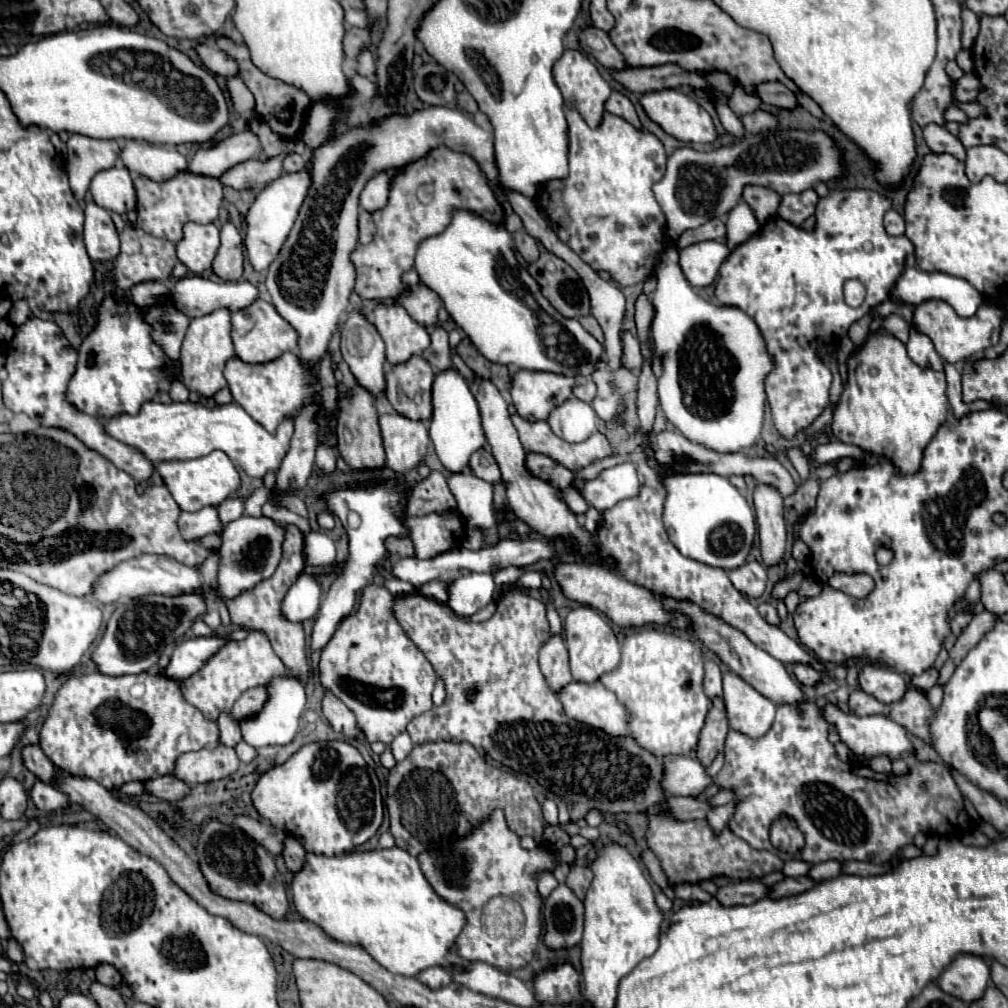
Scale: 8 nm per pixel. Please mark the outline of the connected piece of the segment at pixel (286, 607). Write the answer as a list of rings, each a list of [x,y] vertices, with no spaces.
[[[299,575],[299,579],[289,587],[281,601],[281,615],[291,623],[301,623],[311,619],[321,603],[321,591],[311,575]]]

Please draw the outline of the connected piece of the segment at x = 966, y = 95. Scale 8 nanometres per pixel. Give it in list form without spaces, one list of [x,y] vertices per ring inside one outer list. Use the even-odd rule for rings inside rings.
[[[963,75],[959,81],[955,81],[955,99],[957,101],[975,101],[981,91],[983,91],[981,81],[975,75]]]

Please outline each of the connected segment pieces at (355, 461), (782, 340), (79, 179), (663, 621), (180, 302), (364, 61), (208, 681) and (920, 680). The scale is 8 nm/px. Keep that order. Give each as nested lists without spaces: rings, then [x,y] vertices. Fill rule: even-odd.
[[[357,387],[351,391],[349,397],[341,399],[341,413],[337,421],[337,451],[341,459],[355,471],[361,469],[379,469],[385,467],[385,451],[381,443],[381,433],[377,425],[377,409],[375,409],[375,399],[371,393],[365,389]]]
[[[831,189],[829,195],[817,205],[817,225],[813,231],[795,227],[781,217],[771,217],[759,233],[735,247],[719,269],[719,281],[715,285],[715,297],[719,305],[737,307],[747,313],[757,323],[767,353],[773,359],[773,369],[767,373],[763,383],[775,427],[787,439],[791,439],[797,431],[807,429],[809,423],[829,405],[829,387],[833,375],[823,365],[819,347],[837,343],[843,335],[847,335],[849,327],[857,319],[867,315],[875,305],[889,299],[889,291],[905,269],[905,259],[915,253],[913,243],[905,235],[891,237],[885,231],[883,215],[891,207],[891,199],[877,191]],[[847,279],[859,279],[867,289],[867,297],[857,309],[845,305],[843,301],[843,283]]]
[[[72,134],[67,141],[66,173],[73,195],[81,201],[89,189],[95,173],[115,165],[121,147],[117,141],[91,139]]]
[[[561,563],[555,569],[557,581],[565,593],[567,599],[573,599],[577,603],[589,605],[593,609],[599,609],[601,613],[605,613],[615,625],[619,627],[643,627],[643,625],[669,625],[675,629],[681,629],[685,633],[689,633],[693,629],[693,621],[689,615],[681,613],[681,611],[665,611],[663,601],[651,593],[645,587],[633,585],[629,581],[625,581],[623,577],[617,577],[613,571],[605,569],[603,565],[583,565],[583,563]]]
[[[183,277],[175,283],[175,305],[189,317],[201,315],[197,309],[229,309],[231,313],[249,307],[259,299],[255,285],[247,281],[213,283],[201,277]]]
[[[361,53],[361,57],[359,57],[359,73],[363,77],[375,79],[375,57],[371,53]]]
[[[249,631],[243,641],[227,641],[195,675],[181,681],[181,693],[187,703],[197,707],[205,719],[217,721],[221,713],[231,715],[235,701],[251,687],[265,685],[275,677],[285,677],[287,669],[271,647],[263,631]]]
[[[927,669],[925,673],[921,673],[921,675],[917,675],[917,677],[911,677],[911,681],[913,681],[913,685],[915,687],[919,687],[919,689],[923,689],[923,691],[929,691],[935,683],[937,683],[937,677],[939,677],[939,673],[937,673],[937,669]]]

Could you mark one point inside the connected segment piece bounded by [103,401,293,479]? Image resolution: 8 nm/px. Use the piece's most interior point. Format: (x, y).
(176, 431)

